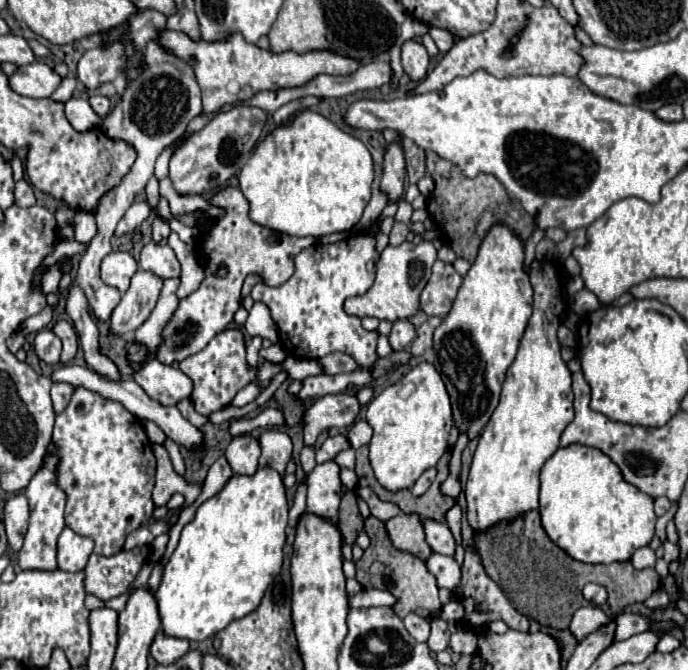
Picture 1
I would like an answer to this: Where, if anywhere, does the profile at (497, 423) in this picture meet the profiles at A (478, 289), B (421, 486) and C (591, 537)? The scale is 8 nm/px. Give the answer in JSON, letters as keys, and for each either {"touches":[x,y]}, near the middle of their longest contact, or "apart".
{"A":{"touches":[515,356]},"B":"apart","C":{"touches":[539,478]}}

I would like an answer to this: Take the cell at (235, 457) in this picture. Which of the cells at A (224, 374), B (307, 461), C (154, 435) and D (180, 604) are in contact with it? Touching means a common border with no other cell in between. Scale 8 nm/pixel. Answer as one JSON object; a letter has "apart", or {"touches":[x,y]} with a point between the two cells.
{"A":"apart","B":"apart","C":"apart","D":{"touches":[247,475]}}

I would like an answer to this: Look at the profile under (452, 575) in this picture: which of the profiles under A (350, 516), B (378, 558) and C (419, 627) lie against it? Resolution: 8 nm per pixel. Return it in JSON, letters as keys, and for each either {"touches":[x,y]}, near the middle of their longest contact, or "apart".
{"A":"apart","B":{"touches":[432,574]},"C":"apart"}

